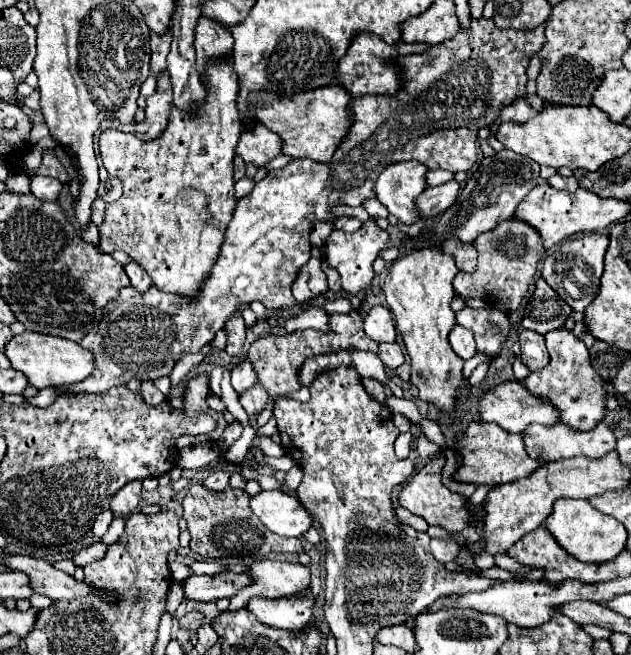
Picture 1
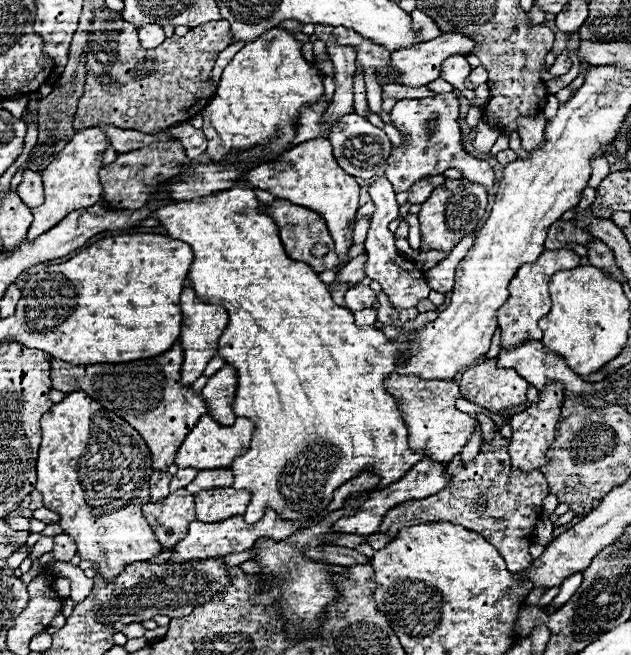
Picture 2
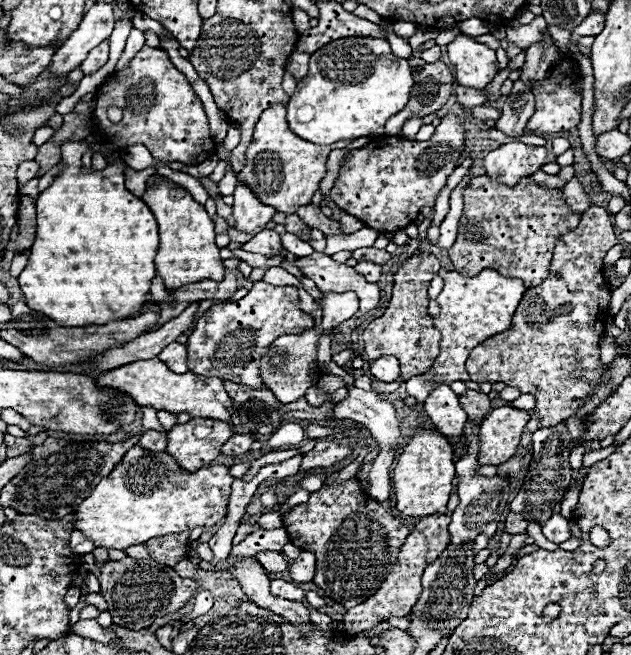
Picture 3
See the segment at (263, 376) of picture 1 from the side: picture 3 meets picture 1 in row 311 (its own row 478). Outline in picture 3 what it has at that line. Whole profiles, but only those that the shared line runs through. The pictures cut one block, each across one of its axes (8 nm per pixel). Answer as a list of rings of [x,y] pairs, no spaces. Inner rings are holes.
[[[356,478],[338,486],[322,486],[318,492],[312,492],[308,502],[284,514],[284,528],[288,530],[292,544],[316,554],[314,584],[346,608],[352,608],[378,592],[410,534],[408,526],[400,524],[380,502],[360,490]]]

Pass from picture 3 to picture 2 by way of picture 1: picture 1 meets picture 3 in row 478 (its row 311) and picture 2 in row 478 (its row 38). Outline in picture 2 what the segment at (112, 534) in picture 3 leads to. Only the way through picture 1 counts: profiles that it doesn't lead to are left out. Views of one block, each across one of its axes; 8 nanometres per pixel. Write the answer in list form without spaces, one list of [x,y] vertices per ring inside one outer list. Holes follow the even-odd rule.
[[[494,432],[490,444],[482,444],[480,454],[464,464],[460,454],[448,462],[446,476],[450,482],[438,492],[424,500],[408,500],[390,508],[380,524],[380,532],[394,537],[404,526],[414,526],[422,522],[452,522],[478,532],[494,544],[504,556],[510,572],[520,572],[532,562],[528,546],[534,542],[534,526],[542,512],[542,500],[548,496],[548,482],[540,470],[520,472],[512,468],[508,456],[510,438],[502,438]]]

